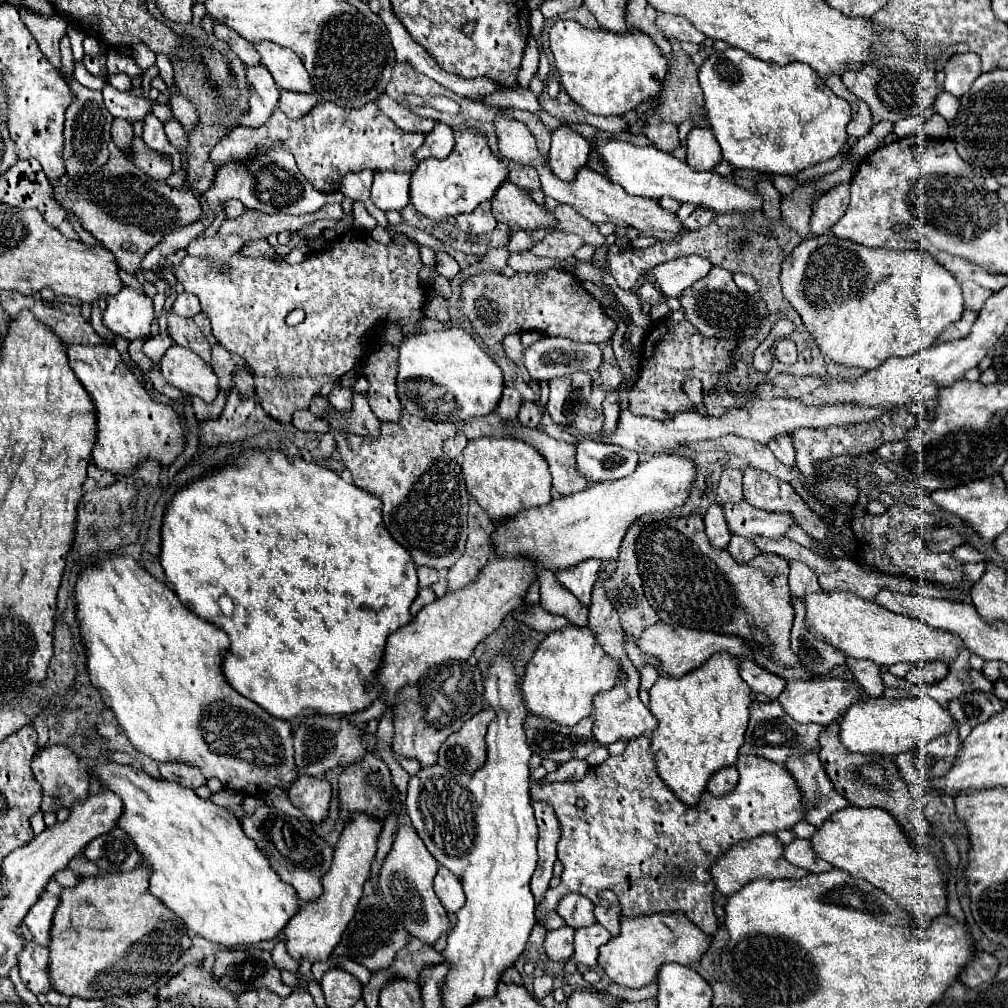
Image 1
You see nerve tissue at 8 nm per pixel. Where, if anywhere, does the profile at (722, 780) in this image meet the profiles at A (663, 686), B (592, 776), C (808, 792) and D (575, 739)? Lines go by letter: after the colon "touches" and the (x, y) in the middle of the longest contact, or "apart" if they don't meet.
A: touches (716, 773)
B: touches (731, 790)
C: apart
D: apart

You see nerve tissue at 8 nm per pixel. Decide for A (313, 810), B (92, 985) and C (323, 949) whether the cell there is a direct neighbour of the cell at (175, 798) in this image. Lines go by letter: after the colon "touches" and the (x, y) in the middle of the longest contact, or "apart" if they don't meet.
A: apart
B: touches (161, 900)
C: touches (289, 919)

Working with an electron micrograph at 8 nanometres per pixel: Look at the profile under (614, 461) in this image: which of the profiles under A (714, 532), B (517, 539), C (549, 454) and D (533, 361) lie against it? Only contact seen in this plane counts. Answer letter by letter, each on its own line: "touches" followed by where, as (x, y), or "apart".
A: apart
B: touches (620, 477)
C: touches (578, 466)
D: apart

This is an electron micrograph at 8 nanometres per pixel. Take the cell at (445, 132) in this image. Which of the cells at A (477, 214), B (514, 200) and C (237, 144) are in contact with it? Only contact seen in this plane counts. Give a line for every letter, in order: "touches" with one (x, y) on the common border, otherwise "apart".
A: apart
B: apart
C: touches (417, 149)

